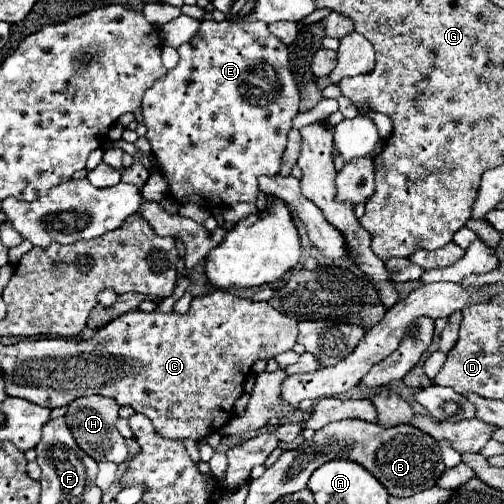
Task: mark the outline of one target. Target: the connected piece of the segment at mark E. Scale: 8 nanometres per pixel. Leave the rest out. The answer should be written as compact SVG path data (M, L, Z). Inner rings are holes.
M202 21L198 33L184 45L178 47L180 61L174 69L166 73L164 79L158 79L142 99L142 113L144 113L144 123L148 127L148 141L152 145L152 153L160 163L160 173L166 177L170 185L170 195L178 203L196 203L204 205L208 209L212 207L228 207L240 201L254 203L258 191L258 177L260 175L276 175L280 171L280 159L286 149L286 135L292 129L292 119L298 115L298 87L296 81L292 79L290 63L288 63L288 49L284 43L280 43L270 31L266 23L254 21L254 23L232 23L232 21Z

